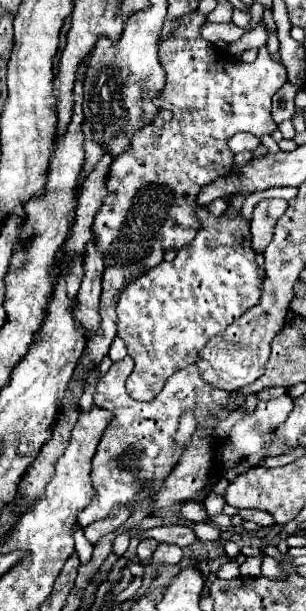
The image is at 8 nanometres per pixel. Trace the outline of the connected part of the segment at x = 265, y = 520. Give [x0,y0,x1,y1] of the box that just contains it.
[238,510,274,526]

